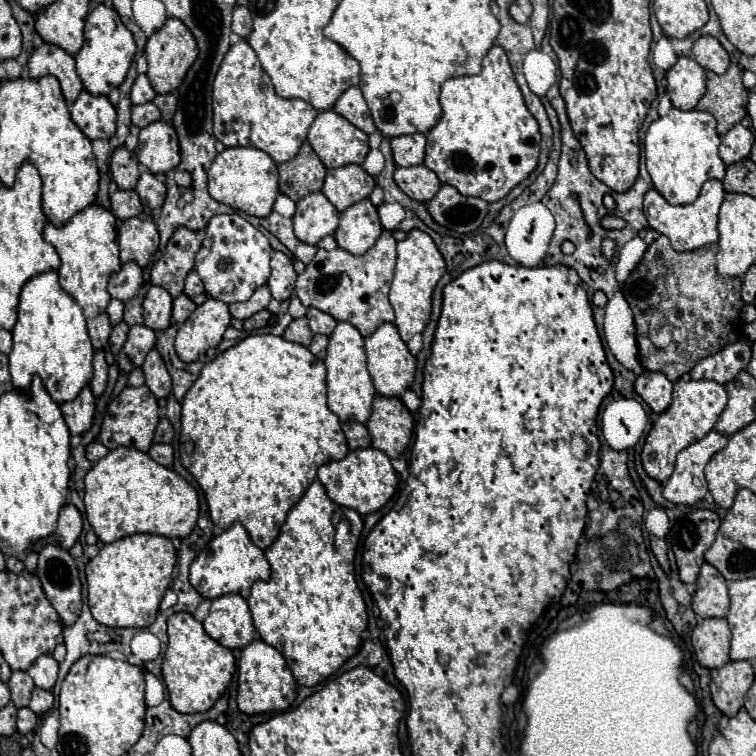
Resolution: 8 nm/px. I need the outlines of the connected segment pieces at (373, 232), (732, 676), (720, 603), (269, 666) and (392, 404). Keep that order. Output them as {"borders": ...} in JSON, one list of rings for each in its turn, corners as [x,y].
{"borders":[[[[363,199],[341,213],[335,239],[341,249],[353,255],[361,255],[375,245],[381,233],[383,225],[379,221],[377,207],[369,199]]],[[[729,661],[721,669],[717,669],[711,681],[713,703],[721,713],[733,717],[745,701],[745,693],[755,681],[753,667],[749,661]]],[[[703,563],[701,567],[699,579],[697,579],[697,591],[693,595],[693,611],[703,619],[725,617],[729,611],[727,581],[709,563]]],[[[253,641],[249,643],[238,660],[238,708],[247,713],[269,713],[269,711],[286,711],[291,708],[296,698],[297,681],[287,667],[283,655],[267,645],[265,641]]],[[[375,395],[373,413],[367,421],[371,445],[389,457],[397,457],[407,449],[415,428],[415,419],[399,397]]]]}

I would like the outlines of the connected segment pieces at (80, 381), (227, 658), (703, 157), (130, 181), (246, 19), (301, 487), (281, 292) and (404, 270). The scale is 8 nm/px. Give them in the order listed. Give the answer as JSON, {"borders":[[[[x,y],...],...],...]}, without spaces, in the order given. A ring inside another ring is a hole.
{"borders":[[[[57,273],[31,277],[19,297],[19,319],[13,333],[13,351],[9,353],[11,379],[17,391],[27,391],[33,377],[39,375],[55,403],[73,401],[93,377],[93,347],[87,335],[81,307],[69,297],[57,279]]],[[[173,613],[167,619],[169,645],[163,659],[163,681],[169,691],[169,701],[179,713],[209,711],[219,695],[227,689],[235,673],[235,657],[231,649],[211,639],[203,625],[191,613]]],[[[671,109],[665,117],[659,117],[653,121],[647,129],[645,135],[645,161],[647,161],[647,171],[653,179],[653,187],[673,205],[687,205],[693,203],[699,197],[701,185],[707,179],[723,179],[725,177],[725,163],[719,157],[719,135],[717,135],[717,121],[711,113],[703,111],[681,111],[681,109]]],[[[119,147],[113,151],[111,161],[109,161],[109,169],[113,175],[113,181],[117,183],[117,187],[121,190],[132,190],[137,185],[141,167],[137,161],[137,155],[125,147]]],[[[241,5],[235,7],[231,29],[233,29],[233,33],[237,33],[243,39],[251,33],[251,13],[249,13],[247,7],[241,7]]],[[[251,335],[245,337],[243,341],[239,341],[237,345],[233,345],[231,349],[227,349],[225,353],[217,355],[211,363],[207,363],[201,369],[201,375],[197,377],[197,381],[191,385],[191,389],[185,393],[183,397],[183,411],[181,411],[181,463],[183,467],[197,479],[197,483],[201,485],[201,489],[205,491],[207,497],[207,505],[209,505],[209,515],[211,521],[221,527],[221,529],[229,529],[233,523],[243,523],[245,529],[249,531],[251,541],[259,547],[259,549],[267,549],[279,535],[281,525],[285,523],[285,517],[289,513],[289,509],[303,497],[305,489],[309,487],[309,483],[315,481],[317,477],[317,469],[321,465],[325,465],[325,461],[339,461],[341,457],[345,457],[349,453],[345,435],[341,431],[341,423],[339,417],[329,411],[327,407],[327,385],[325,385],[325,363],[321,359],[317,359],[307,347],[293,343],[293,341],[285,341],[283,337],[277,335]]],[[[275,251],[271,257],[271,277],[269,277],[269,289],[271,289],[271,297],[277,301],[285,301],[291,299],[293,291],[295,291],[295,279],[297,273],[293,269],[293,261],[281,253]]],[[[411,229],[403,241],[397,243],[397,267],[391,281],[389,301],[397,315],[397,329],[401,333],[403,341],[411,341],[413,335],[421,333],[431,317],[431,293],[445,273],[445,259],[439,253],[433,239],[419,229]]]]}

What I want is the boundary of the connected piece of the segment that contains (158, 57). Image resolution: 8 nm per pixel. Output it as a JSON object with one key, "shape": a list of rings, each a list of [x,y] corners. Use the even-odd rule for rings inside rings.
{"shape":[[[167,19],[167,23],[149,37],[147,45],[145,45],[145,57],[147,57],[147,63],[149,63],[149,71],[147,71],[147,77],[153,85],[153,89],[157,93],[169,93],[169,91],[175,91],[185,73],[189,71],[189,67],[193,65],[195,57],[197,57],[197,43],[195,43],[195,37],[189,33],[189,29],[185,27],[183,21],[179,19]]]}

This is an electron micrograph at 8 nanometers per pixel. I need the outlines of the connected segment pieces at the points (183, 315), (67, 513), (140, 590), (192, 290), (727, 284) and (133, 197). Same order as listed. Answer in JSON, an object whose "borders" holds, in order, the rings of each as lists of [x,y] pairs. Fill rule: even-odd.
{"borders":[[[[181,293],[175,301],[173,301],[173,321],[175,323],[183,323],[193,311],[195,311],[195,303],[185,295],[185,293]]],[[[65,505],[59,513],[55,539],[59,541],[59,545],[63,549],[69,551],[79,540],[81,527],[83,527],[83,519],[81,519],[81,513],[77,511],[77,507],[75,505]]],[[[137,533],[107,543],[85,567],[93,617],[109,627],[149,627],[165,591],[171,587],[175,563],[177,551],[169,537]]],[[[191,271],[187,275],[187,279],[185,279],[185,293],[189,297],[195,297],[195,295],[203,293],[203,283],[201,283],[201,279],[199,279],[199,275],[195,271]]],[[[661,235],[655,239],[645,257],[633,269],[633,273],[623,283],[625,299],[629,301],[637,325],[639,359],[643,369],[661,371],[669,381],[677,381],[683,373],[689,373],[697,361],[721,351],[725,345],[741,339],[741,279],[723,277],[715,269],[717,245],[705,245],[695,251],[677,253],[669,239]],[[659,311],[673,325],[673,339],[665,349],[659,349],[649,339],[651,315]]],[[[115,191],[111,195],[111,211],[117,219],[123,221],[123,219],[139,215],[143,211],[143,205],[135,191]]]]}

